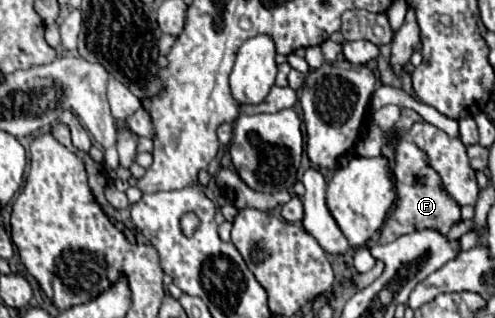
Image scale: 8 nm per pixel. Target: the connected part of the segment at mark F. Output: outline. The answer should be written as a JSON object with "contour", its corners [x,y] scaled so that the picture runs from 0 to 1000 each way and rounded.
{"contour":[[[806,437],[798,462],[798,525],[794,525],[794,569],[798,569],[798,638],[794,664],[782,682],[766,764],[790,764],[810,739],[851,726],[851,720],[879,720],[883,733],[899,739],[907,720],[931,695],[931,651],[923,632],[899,601],[887,544],[867,519],[863,487],[822,437]]]}

